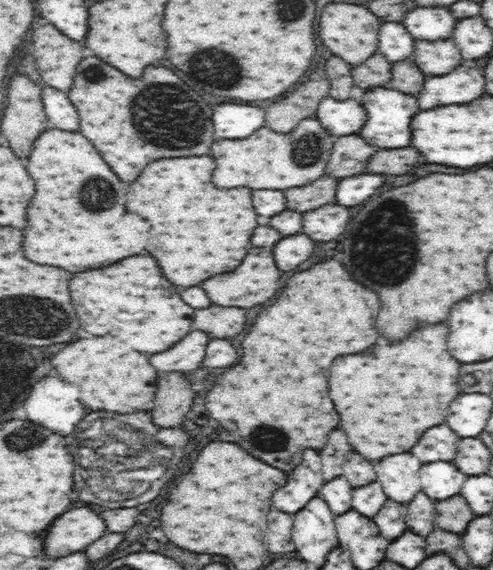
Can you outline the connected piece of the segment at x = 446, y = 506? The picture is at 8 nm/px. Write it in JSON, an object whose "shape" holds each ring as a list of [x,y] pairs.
{"shape":[[[456,495],[446,501],[438,501],[435,505],[434,523],[438,529],[446,529],[452,533],[464,533],[468,523],[474,519],[468,503],[462,495]]]}

